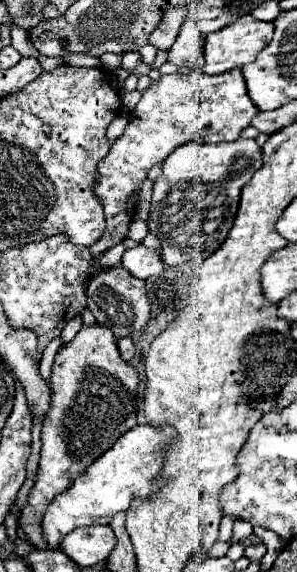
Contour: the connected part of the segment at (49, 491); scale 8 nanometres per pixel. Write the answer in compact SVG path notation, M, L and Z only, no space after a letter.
M83 326L69 344L59 348L51 374L51 410L41 430L37 480L21 510L21 528L39 550L51 548L41 530L45 508L77 476L83 476L87 466L105 454L119 436L137 426L137 390L139 374L119 356L117 340L109 328Z

